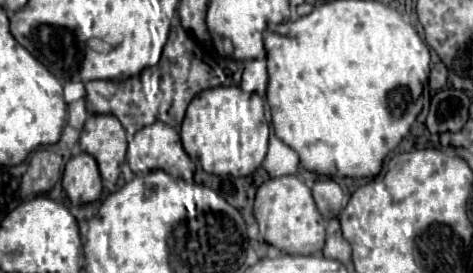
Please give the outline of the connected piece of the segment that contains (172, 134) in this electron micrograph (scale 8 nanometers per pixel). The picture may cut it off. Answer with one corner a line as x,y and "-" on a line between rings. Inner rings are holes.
162,121
142,127
134,135
126,159
134,173
154,169
164,169
172,177
190,177
194,173
194,163
186,155
178,131

